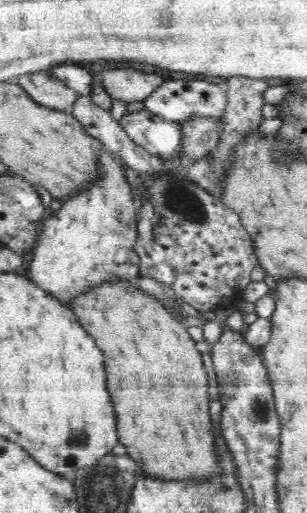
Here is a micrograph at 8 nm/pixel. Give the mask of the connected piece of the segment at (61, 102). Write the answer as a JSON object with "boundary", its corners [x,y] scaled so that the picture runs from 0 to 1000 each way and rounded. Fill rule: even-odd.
{"boundary":[[[160,140],[72,146],[52,158],[121,201],[192,216],[228,216],[254,181]]]}

